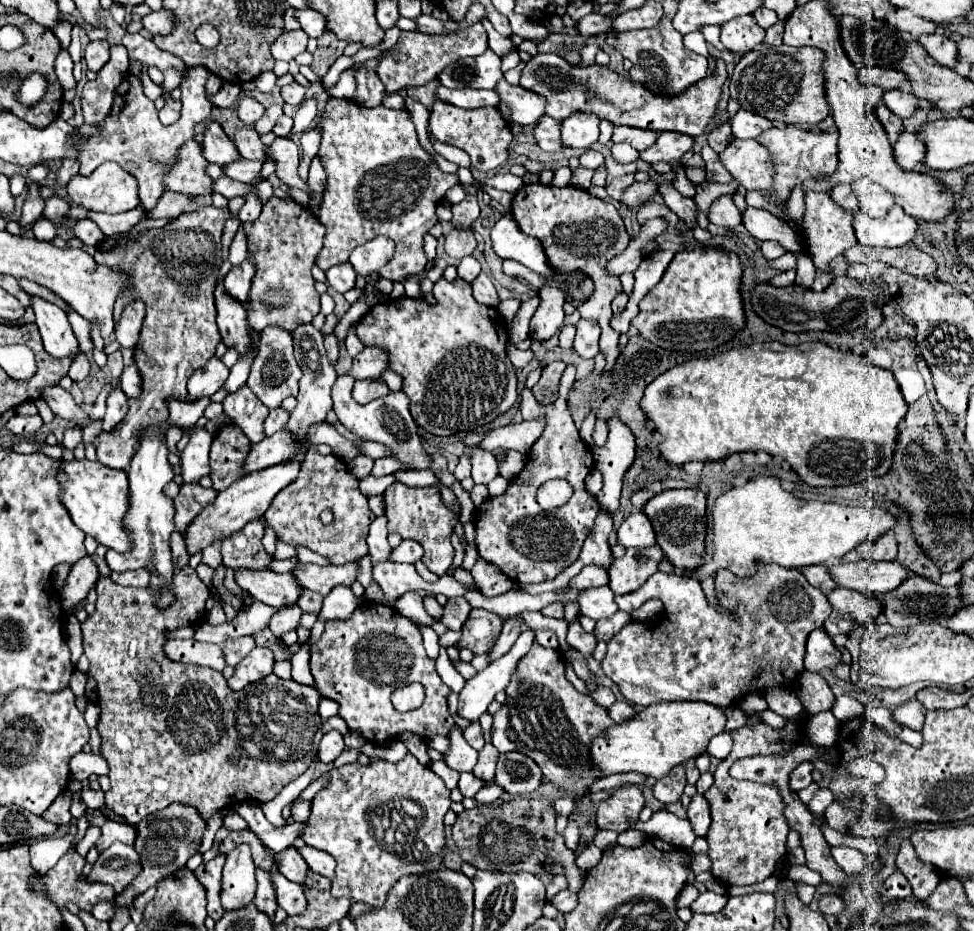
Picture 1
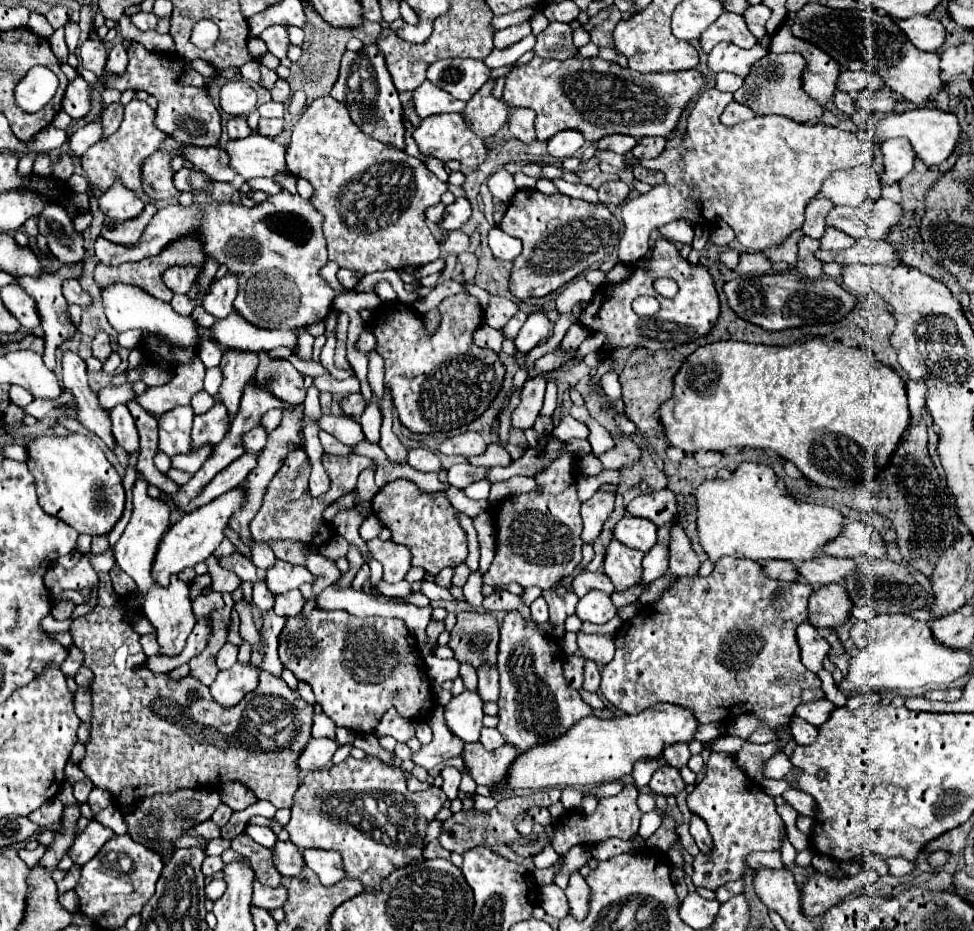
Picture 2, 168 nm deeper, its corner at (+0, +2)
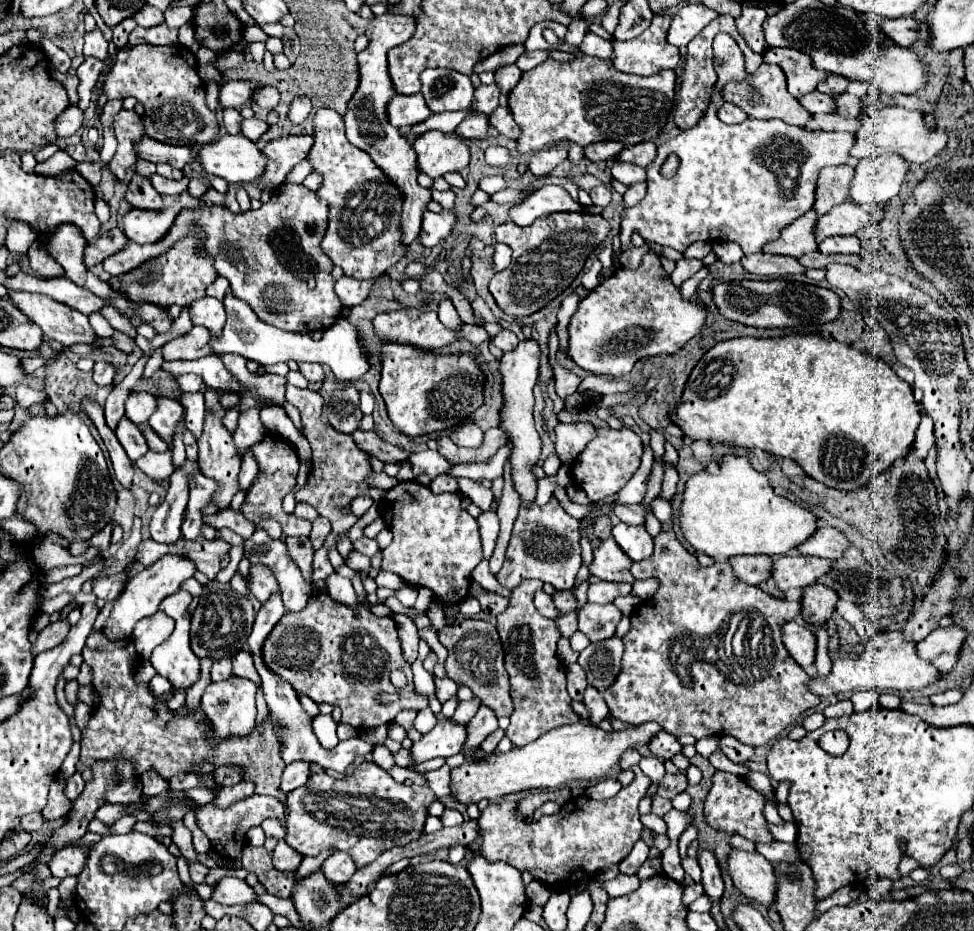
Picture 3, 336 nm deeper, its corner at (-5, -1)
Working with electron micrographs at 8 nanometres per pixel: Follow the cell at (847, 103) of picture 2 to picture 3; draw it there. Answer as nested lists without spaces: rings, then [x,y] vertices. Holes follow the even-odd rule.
[[[814,90],[812,94],[804,94],[804,98],[798,100],[810,114],[820,114],[820,112],[834,112],[834,96],[822,94]]]

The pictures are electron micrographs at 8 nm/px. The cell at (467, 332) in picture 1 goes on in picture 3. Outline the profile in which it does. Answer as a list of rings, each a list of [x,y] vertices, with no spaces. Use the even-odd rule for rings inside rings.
[[[408,344],[384,346],[380,394],[394,428],[406,436],[456,428],[478,406],[482,406],[482,392],[484,374],[472,354],[422,354]]]

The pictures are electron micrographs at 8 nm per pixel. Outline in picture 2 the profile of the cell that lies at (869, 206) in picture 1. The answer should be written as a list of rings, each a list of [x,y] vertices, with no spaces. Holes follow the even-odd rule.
[[[859,165],[831,173],[821,187],[821,197],[831,199],[835,205],[859,207],[867,199],[881,199],[881,187],[871,165]]]

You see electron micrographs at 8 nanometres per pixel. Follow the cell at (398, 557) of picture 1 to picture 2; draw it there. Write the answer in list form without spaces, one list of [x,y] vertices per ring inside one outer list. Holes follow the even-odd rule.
[[[371,539],[367,541],[367,547],[371,555],[381,561],[383,565],[383,581],[387,583],[399,583],[405,579],[407,571],[411,569],[411,551],[407,551],[399,543],[391,541],[381,541],[381,539]]]

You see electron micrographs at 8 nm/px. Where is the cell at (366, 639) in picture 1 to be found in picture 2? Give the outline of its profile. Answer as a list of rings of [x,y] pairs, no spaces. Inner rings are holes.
[[[313,609],[309,617],[297,615],[287,619],[287,625],[279,637],[279,657],[283,665],[295,673],[297,679],[307,681],[313,687],[317,703],[323,707],[323,713],[327,713],[329,719],[337,723],[337,727],[345,727],[355,733],[373,733],[391,705],[395,705],[395,709],[407,719],[423,719],[423,715],[427,717],[431,711],[433,695],[429,689],[425,665],[417,657],[415,639],[401,619],[359,619],[347,611],[325,613]]]

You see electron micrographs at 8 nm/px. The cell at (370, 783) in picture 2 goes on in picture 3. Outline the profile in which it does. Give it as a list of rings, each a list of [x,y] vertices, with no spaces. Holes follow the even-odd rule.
[[[362,762],[348,778],[314,772],[304,786],[286,796],[288,816],[284,840],[302,856],[318,856],[328,848],[342,850],[352,856],[356,868],[362,868],[392,846],[418,840],[432,802],[434,794],[428,786],[398,784],[374,762]]]

